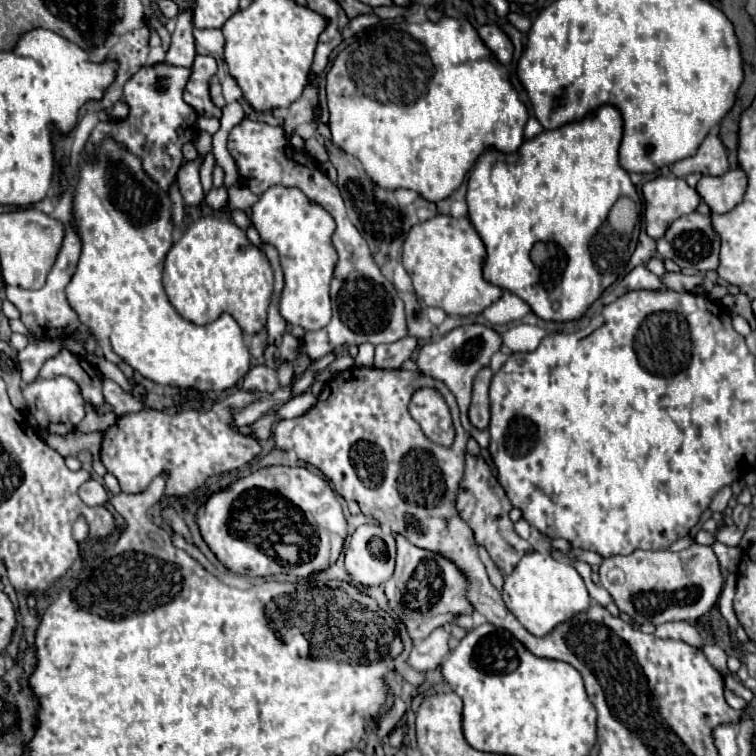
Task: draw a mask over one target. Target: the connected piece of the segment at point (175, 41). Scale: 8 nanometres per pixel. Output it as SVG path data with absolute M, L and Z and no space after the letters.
M185 9L179 13L173 35L171 35L171 47L165 55L167 65L175 67L189 67L193 65L195 57L195 39L191 31L191 9Z

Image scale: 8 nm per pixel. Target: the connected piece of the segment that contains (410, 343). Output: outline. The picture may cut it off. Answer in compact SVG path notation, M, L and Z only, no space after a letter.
M403 337L401 341L379 345L375 349L375 367L377 369L399 369L403 361L411 359L417 347L415 337Z

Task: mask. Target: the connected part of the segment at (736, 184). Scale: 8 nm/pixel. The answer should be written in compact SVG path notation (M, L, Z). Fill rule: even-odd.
M733 169L721 177L703 175L695 191L709 205L711 213L727 213L743 201L745 187L747 187L745 173L741 169Z

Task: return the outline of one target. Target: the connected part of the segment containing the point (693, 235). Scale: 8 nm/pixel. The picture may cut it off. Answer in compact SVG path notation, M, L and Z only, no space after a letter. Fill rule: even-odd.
M697 211L679 217L657 241L657 253L661 255L661 259L671 259L681 269L695 269L695 271L715 271L719 267L719 247L721 241L713 229L711 217L701 215Z

